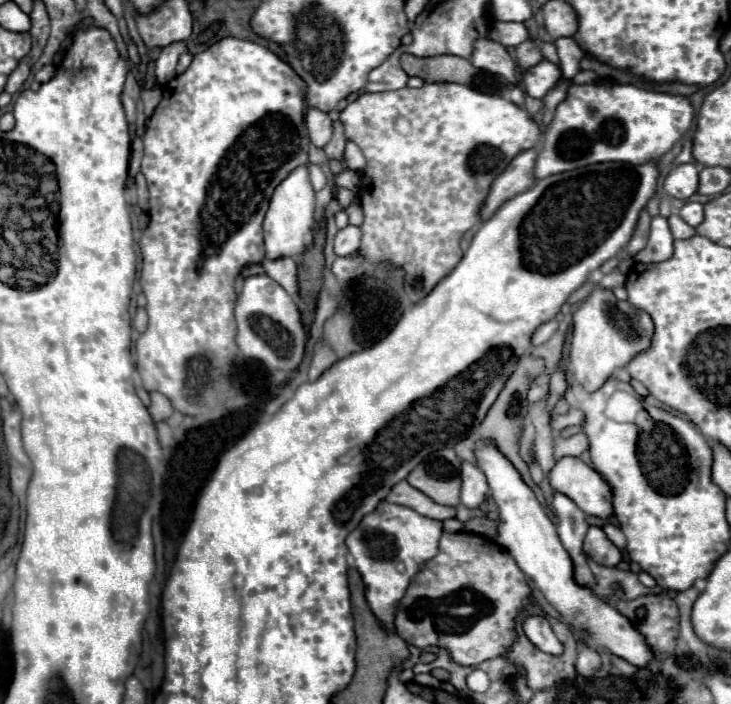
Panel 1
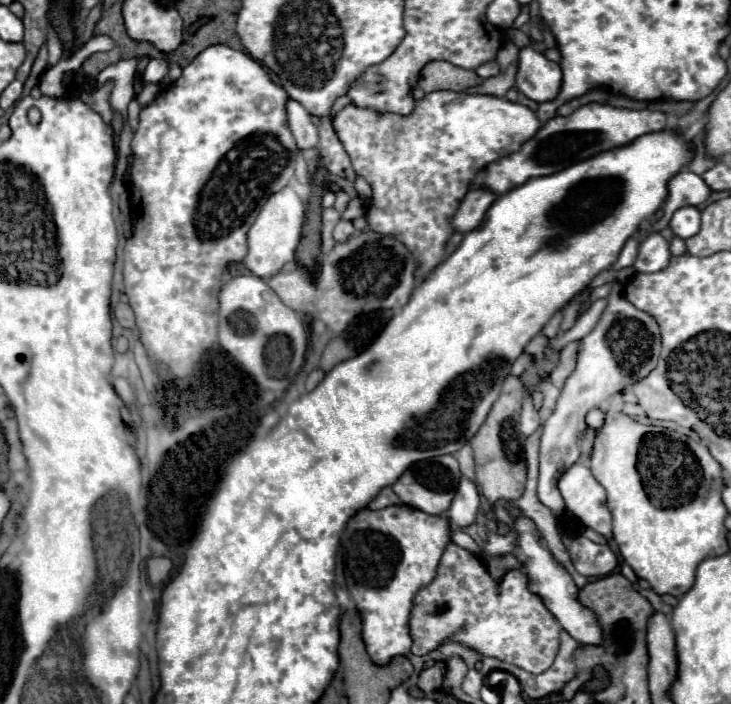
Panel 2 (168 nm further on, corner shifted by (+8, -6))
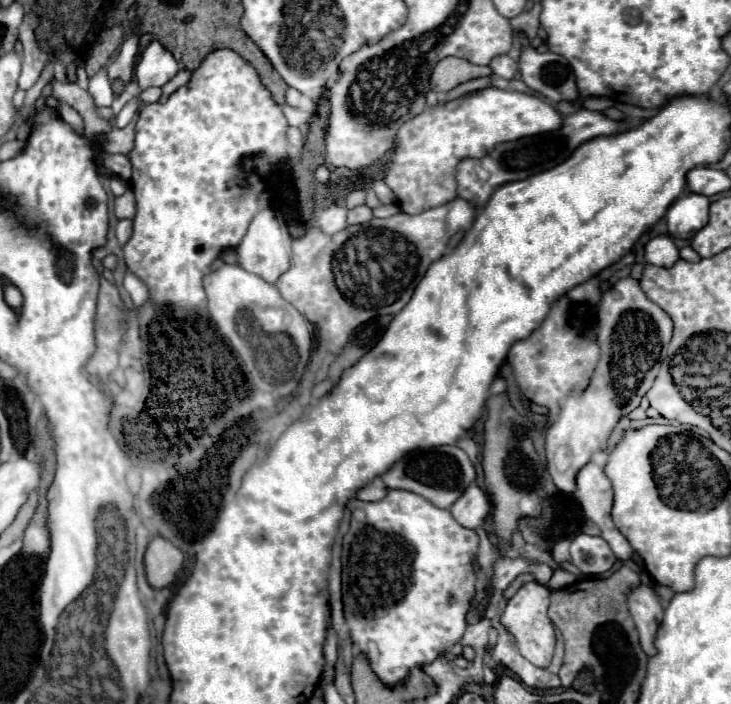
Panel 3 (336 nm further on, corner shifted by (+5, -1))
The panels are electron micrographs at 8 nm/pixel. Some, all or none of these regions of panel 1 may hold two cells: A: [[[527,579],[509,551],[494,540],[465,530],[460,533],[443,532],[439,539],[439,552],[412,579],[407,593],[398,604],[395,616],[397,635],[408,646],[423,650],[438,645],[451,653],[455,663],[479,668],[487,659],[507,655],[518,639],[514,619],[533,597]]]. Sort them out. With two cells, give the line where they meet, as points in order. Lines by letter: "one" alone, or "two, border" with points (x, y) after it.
A: one

